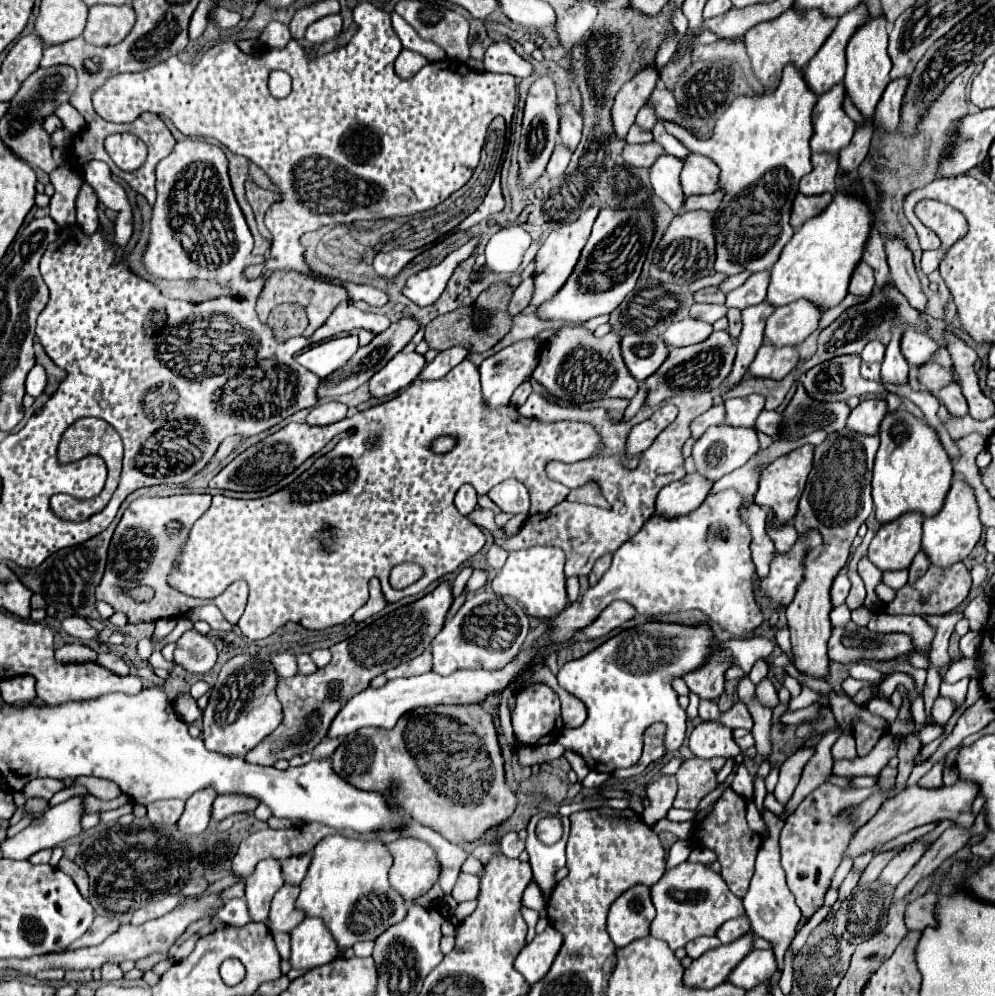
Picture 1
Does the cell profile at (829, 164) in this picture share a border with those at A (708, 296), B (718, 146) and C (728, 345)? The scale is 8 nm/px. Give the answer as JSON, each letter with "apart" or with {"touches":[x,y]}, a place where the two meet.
{"A":"apart","B":{"touches":[807,172]},"C":"apart"}

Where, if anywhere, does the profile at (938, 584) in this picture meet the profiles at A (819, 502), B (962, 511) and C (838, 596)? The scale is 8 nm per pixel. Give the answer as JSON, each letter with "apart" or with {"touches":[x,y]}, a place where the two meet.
{"A":"apart","B":{"touches":[946,567]},"C":"apart"}

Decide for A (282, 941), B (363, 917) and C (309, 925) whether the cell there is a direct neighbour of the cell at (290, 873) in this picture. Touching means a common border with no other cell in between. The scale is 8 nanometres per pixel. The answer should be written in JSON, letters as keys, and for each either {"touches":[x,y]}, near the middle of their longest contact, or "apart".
{"A":"apart","B":{"touches":[307,868]},"C":"apart"}

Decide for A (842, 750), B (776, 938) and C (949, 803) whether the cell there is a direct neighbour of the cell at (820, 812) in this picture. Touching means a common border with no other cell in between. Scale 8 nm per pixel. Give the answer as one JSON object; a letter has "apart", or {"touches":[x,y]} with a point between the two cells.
{"A":"apart","B":{"touches":[784,871]},"C":{"touches":[848,844]}}

